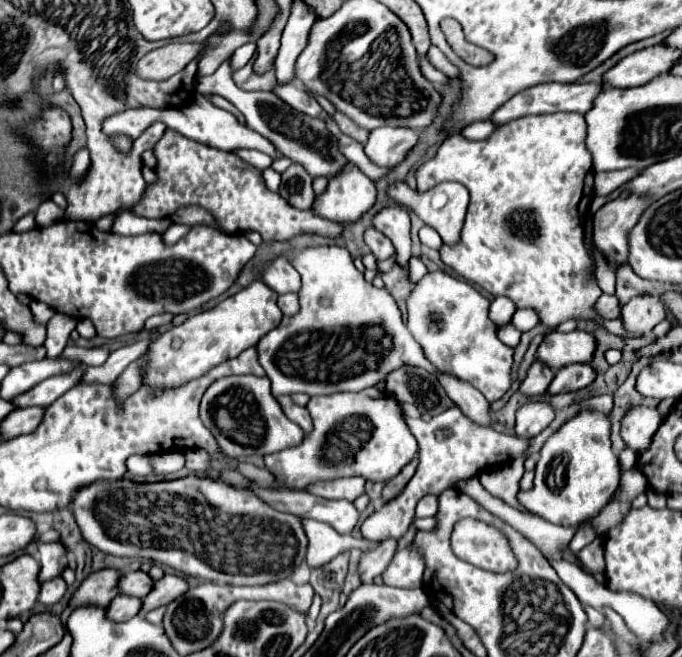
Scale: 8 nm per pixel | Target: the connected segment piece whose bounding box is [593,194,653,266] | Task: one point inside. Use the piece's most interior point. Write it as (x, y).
(610, 224)

